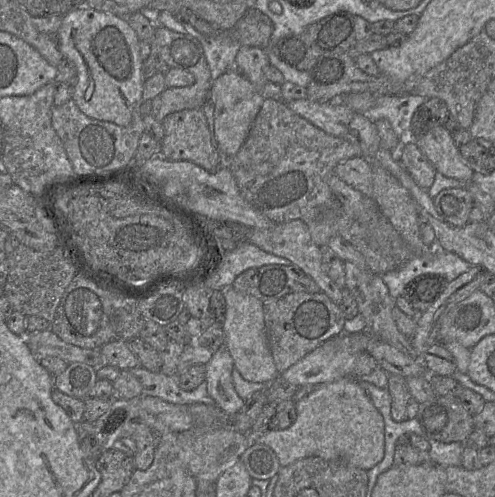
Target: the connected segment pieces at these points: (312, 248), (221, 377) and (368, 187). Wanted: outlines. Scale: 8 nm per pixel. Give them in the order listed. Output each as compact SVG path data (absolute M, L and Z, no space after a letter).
M292 220L281 224L273 224L266 229L248 229L248 241L262 250L283 257L310 276L336 305L339 305L343 296L343 289L338 287L322 270L322 252L312 240L307 224L302 220Z
M225 346L217 349L204 366L208 395L214 400L216 407L229 417L234 416L242 409L245 401L235 391L232 380L234 362Z
M353 157L340 162L334 169L334 175L366 198L373 199L372 167L363 157Z

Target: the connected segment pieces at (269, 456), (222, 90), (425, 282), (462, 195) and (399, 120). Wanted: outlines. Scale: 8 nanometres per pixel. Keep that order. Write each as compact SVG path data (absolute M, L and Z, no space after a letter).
M260 443L248 447L241 454L240 461L242 461L252 479L270 480L281 468L274 451Z
M233 68L212 81L209 99L214 105L214 136L218 149L225 157L232 157L246 140L265 98L260 89Z
M425 274L410 282L405 293L413 308L420 313L426 312L439 298L448 282L440 275Z
M466 188L442 190L433 202L441 218L456 227L463 227L469 223L469 215L475 205L472 194Z
M411 94L384 95L377 99L374 107L362 115L373 123L386 119L399 138L406 137L415 111L426 100L423 96Z

